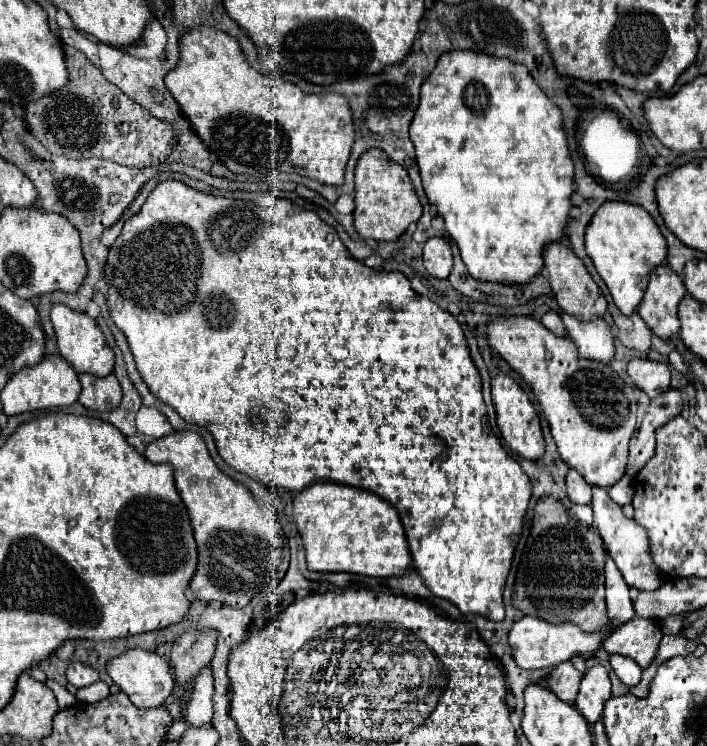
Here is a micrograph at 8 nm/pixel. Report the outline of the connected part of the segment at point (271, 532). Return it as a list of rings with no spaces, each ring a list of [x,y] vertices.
[[[175,432],[175,434],[163,436],[159,440],[149,442],[143,456],[153,464],[167,462],[175,468],[175,488],[193,522],[193,534],[197,538],[197,550],[199,550],[197,572],[193,574],[193,580],[189,582],[189,590],[193,592],[195,598],[203,602],[215,600],[221,604],[229,604],[233,608],[243,608],[245,604],[249,604],[249,600],[255,594],[259,594],[265,588],[273,588],[283,580],[289,566],[289,546],[281,530],[281,524],[277,520],[275,508],[259,506],[243,484],[223,474],[211,460],[207,446],[199,434]]]

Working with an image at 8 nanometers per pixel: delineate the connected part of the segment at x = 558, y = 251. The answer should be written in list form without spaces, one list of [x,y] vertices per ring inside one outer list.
[[[549,242],[543,248],[543,260],[545,260],[545,270],[549,276],[553,296],[563,312],[567,312],[569,316],[573,316],[581,322],[589,322],[589,320],[597,320],[597,318],[605,316],[607,302],[601,296],[599,286],[595,284],[595,280],[589,276],[587,268],[581,264],[581,260],[573,254],[573,250],[565,242]]]

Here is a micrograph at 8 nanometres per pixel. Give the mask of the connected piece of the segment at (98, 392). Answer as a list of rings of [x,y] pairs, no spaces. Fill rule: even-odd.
[[[79,374],[79,382],[83,386],[79,402],[89,410],[111,412],[121,402],[121,386],[113,374],[103,378],[93,374]]]

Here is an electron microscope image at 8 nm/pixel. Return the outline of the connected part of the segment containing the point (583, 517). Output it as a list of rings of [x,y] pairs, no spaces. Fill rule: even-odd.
[[[569,504],[569,512],[577,516],[583,524],[593,524],[593,510],[589,504]]]

